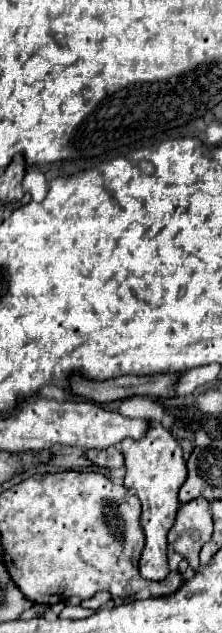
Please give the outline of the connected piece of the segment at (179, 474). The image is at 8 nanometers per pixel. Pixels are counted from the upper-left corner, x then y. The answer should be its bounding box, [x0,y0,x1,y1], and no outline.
[121,421,187,581]

